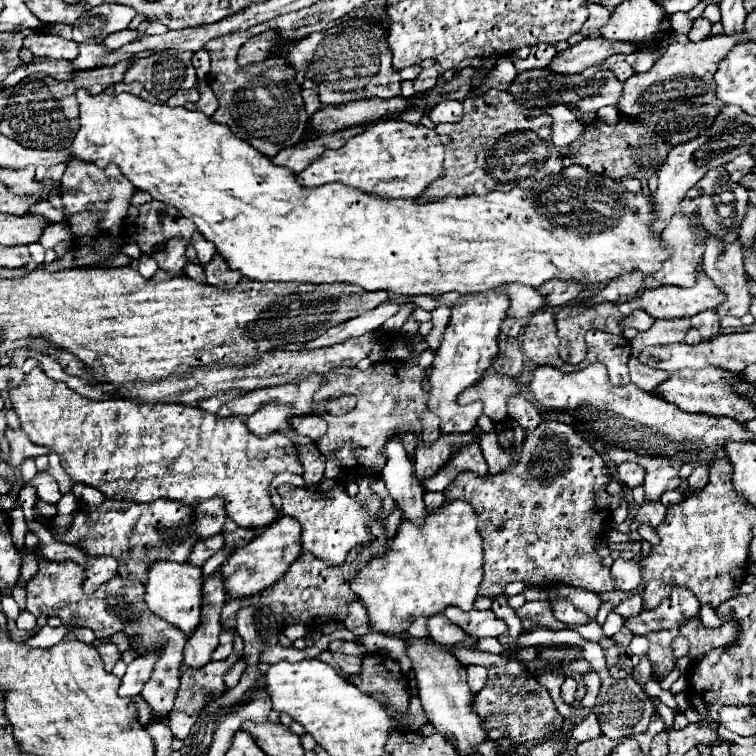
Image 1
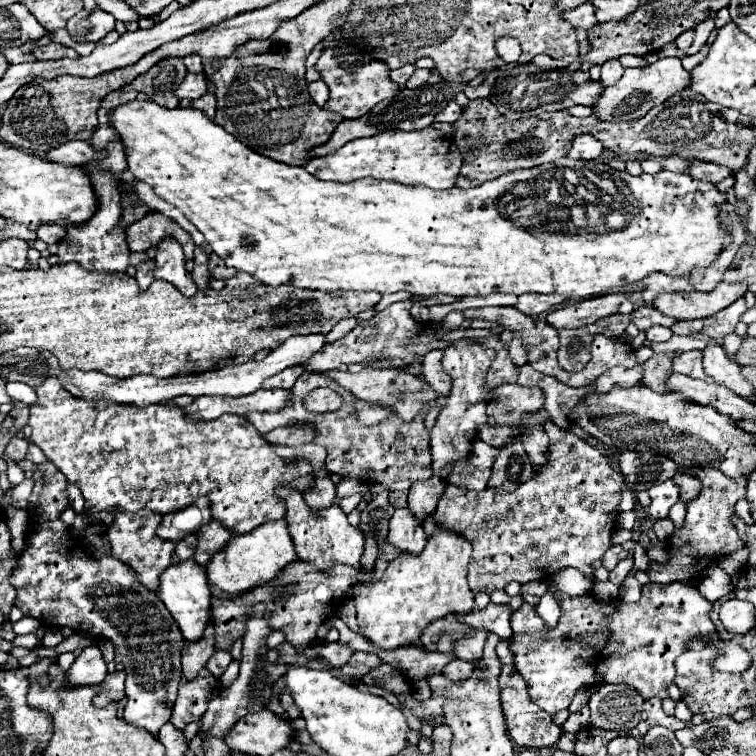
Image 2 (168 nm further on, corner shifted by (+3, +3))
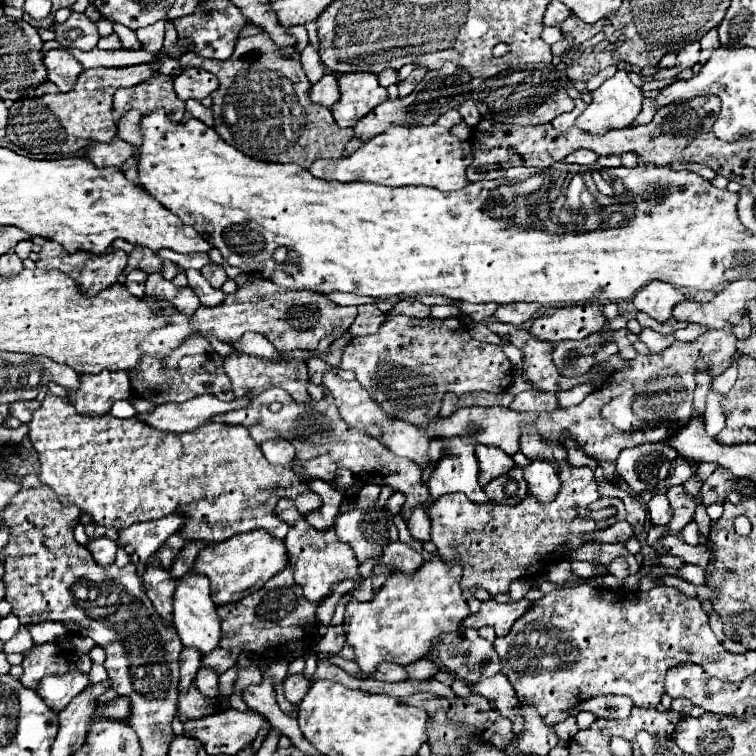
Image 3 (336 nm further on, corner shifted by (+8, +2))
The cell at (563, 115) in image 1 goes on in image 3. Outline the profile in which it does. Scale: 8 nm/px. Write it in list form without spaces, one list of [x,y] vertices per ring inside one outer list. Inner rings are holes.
[[[578,149],[578,151],[570,153],[564,161],[566,163],[580,163],[580,165],[594,165],[596,159],[598,159],[598,155],[594,151],[590,151],[590,149]]]

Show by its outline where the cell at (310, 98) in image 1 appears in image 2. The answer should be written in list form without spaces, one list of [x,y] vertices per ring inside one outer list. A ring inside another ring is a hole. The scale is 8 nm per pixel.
[[[317,80],[317,82],[309,84],[309,94],[311,94],[313,102],[315,102],[319,108],[323,108],[325,102],[327,102],[327,98],[329,98],[329,88],[327,88],[325,82]]]

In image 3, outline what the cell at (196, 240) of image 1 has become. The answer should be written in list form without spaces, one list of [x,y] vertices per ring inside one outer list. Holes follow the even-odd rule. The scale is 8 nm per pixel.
[[[188,269],[186,275],[188,275],[188,287],[198,295],[198,299],[200,299],[200,303],[202,303],[204,307],[208,307],[208,305],[210,305],[210,307],[216,307],[216,305],[222,303],[222,299],[226,297],[220,289],[210,287],[210,283],[206,283],[206,279],[202,279],[202,273],[200,273],[200,271]]]

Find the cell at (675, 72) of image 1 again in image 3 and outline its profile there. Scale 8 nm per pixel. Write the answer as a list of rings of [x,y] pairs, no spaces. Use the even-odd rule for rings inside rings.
[[[618,71],[612,79],[604,81],[596,91],[592,91],[592,103],[586,107],[586,111],[576,119],[576,127],[586,131],[586,133],[592,133],[592,135],[604,135],[612,129],[624,129],[628,127],[636,115],[640,113],[642,109],[642,101],[644,101],[644,95],[642,95],[642,89],[638,89],[630,77],[626,75],[626,71]]]

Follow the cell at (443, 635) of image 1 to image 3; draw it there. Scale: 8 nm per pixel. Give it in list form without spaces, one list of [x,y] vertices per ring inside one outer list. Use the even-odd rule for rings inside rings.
[[[498,673],[494,677],[488,677],[486,681],[480,681],[472,685],[472,691],[486,697],[498,713],[502,713],[506,719],[512,721],[512,731],[518,737],[524,731],[522,723],[522,711],[518,711],[518,697],[514,693],[514,687],[506,679],[506,675]]]

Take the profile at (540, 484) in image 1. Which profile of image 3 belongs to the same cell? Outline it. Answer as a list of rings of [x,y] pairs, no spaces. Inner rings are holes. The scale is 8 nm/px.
[[[566,465],[560,469],[558,473],[560,481],[562,481],[562,489],[558,493],[558,497],[552,503],[538,503],[532,495],[528,495],[520,505],[514,507],[504,507],[498,505],[494,501],[490,503],[472,503],[470,499],[466,499],[466,495],[462,493],[450,493],[444,495],[442,499],[434,501],[432,505],[428,505],[428,515],[432,521],[432,541],[438,547],[438,557],[442,557],[442,561],[458,561],[462,565],[462,589],[470,591],[472,587],[482,587],[488,593],[496,595],[496,593],[508,593],[508,585],[514,579],[526,579],[526,581],[538,581],[550,565],[562,561],[568,557],[568,553],[572,549],[576,549],[578,545],[582,545],[582,537],[586,533],[594,533],[596,525],[600,521],[588,521],[588,505],[596,499],[600,499],[598,493],[598,485],[594,479],[594,471],[588,467],[572,467]]]

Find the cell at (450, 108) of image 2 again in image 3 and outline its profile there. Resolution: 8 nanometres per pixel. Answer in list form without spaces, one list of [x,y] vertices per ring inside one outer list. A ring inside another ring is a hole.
[[[450,109],[448,113],[444,113],[436,123],[438,125],[442,125],[442,127],[454,127],[454,125],[458,125],[462,121],[462,117],[460,117],[460,113],[458,113],[458,109]]]

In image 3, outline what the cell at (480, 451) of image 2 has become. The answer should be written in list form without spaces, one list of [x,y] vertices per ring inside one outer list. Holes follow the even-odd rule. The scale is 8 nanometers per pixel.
[[[476,445],[476,459],[480,463],[480,485],[482,487],[500,475],[506,475],[506,471],[514,469],[516,465],[510,455],[490,445]]]

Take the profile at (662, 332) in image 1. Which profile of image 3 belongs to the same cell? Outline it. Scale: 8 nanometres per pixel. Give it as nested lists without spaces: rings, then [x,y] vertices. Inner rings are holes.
[[[690,323],[686,329],[678,329],[676,333],[674,333],[674,337],[678,339],[678,341],[694,341],[694,339],[698,339],[698,335],[702,335],[702,333],[706,333],[708,329],[706,327],[702,327],[702,325],[696,325],[696,323]]]

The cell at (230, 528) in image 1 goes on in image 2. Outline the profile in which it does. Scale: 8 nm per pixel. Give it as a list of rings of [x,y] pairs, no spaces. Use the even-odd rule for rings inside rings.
[[[217,520],[209,522],[207,526],[203,526],[203,528],[197,532],[199,546],[197,546],[197,550],[195,550],[193,560],[199,562],[201,566],[205,566],[205,564],[209,562],[209,558],[219,552],[219,548],[223,550],[223,546],[231,540],[231,536],[233,536],[233,532],[229,532],[221,522],[217,522]]]

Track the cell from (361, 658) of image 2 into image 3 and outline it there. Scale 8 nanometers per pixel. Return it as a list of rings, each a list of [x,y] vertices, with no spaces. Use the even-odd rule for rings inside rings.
[[[382,663],[382,667],[378,667],[378,671],[374,673],[374,679],[382,679],[382,681],[406,681],[406,679],[410,679],[410,675],[406,673],[406,669],[402,665]]]

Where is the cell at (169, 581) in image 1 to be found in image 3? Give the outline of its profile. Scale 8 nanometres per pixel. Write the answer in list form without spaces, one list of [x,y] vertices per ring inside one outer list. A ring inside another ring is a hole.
[[[194,571],[186,573],[178,581],[178,587],[174,593],[174,627],[180,635],[182,645],[196,647],[202,655],[208,655],[220,643],[222,631],[220,631],[220,619],[216,613],[216,603],[210,597],[210,581],[202,575],[196,575]]]

